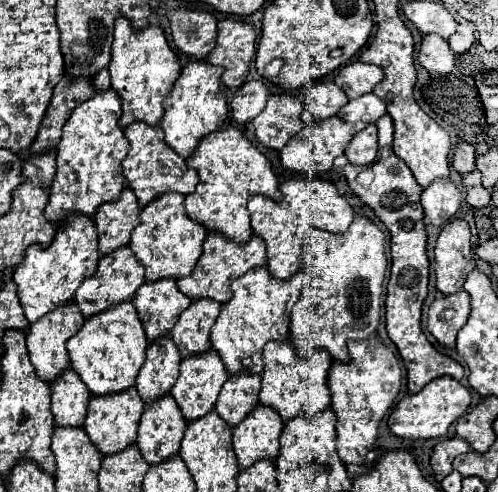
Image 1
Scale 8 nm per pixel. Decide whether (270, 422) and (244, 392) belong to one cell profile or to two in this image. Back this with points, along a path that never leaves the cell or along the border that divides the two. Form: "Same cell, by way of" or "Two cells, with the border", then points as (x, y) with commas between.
Two cells, with the border (233, 429), (244, 418), (247, 418), (259, 403)

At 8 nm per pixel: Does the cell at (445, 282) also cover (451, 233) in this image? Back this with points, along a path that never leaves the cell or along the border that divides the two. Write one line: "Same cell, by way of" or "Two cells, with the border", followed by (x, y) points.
Same cell, by way of (446, 258)

